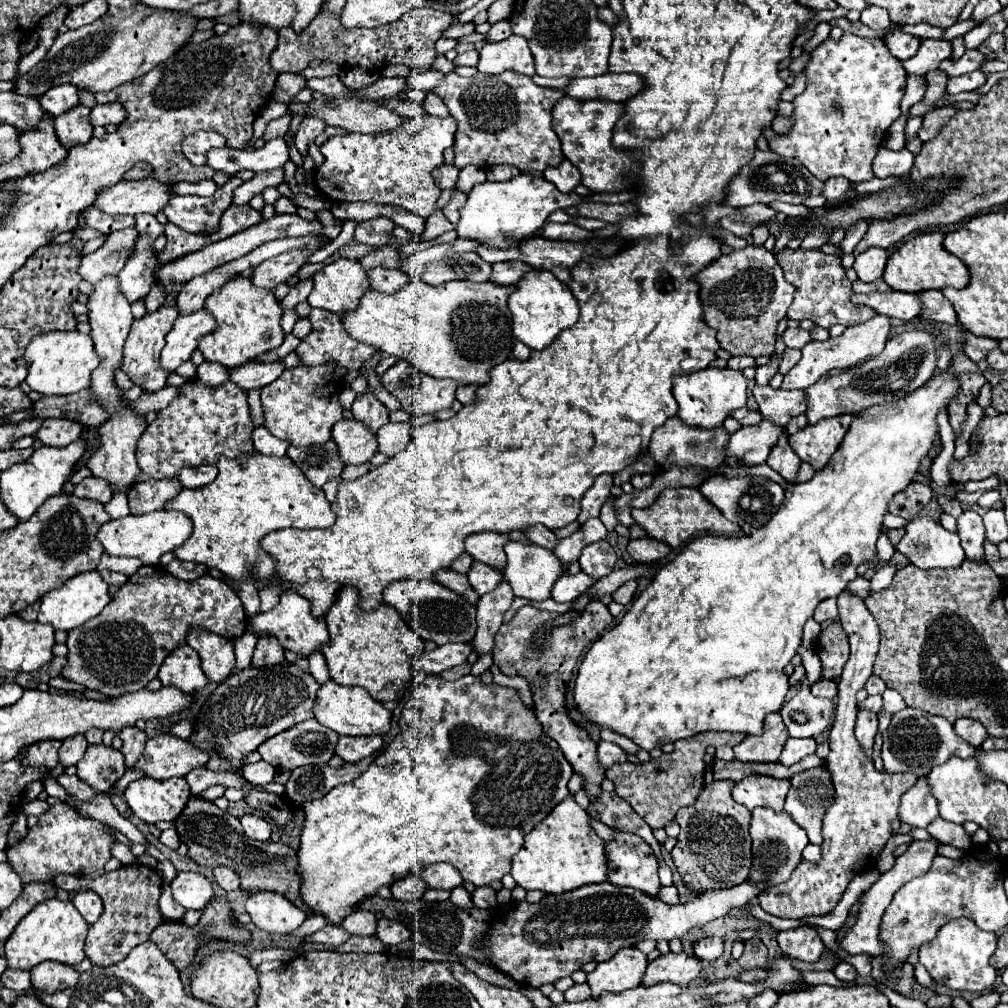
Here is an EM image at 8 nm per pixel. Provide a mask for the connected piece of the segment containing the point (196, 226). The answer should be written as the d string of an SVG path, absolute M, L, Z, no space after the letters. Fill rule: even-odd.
M232 176L214 196L172 196L162 212L168 222L186 232L216 232L220 216L232 204L232 192L238 184L238 178Z

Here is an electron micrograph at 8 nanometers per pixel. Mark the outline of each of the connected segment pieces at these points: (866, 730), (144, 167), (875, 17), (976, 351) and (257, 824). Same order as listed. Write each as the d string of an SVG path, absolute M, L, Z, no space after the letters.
M860 710L858 718L856 718L856 738L862 744L862 748L866 750L866 754L872 758L872 744L874 744L874 736L878 732L878 718L874 712L870 710Z
M140 162L140 164L136 164L134 168L130 168L130 170L124 174L124 180L144 180L144 178L148 178L150 174L152 174L152 168L148 168L148 164Z
M868 6L868 8L862 12L860 22L866 24L868 28L872 28L874 32L882 32L884 36L888 36L888 34L894 32L894 24L892 24L888 12L884 12L884 8Z
M964 330L964 354L972 362L980 362L986 356L986 352L996 346L998 346L998 342L994 338L980 338L980 336L974 336L972 332Z
M246 814L240 818L240 822L242 822L246 836L250 836L254 840L262 840L262 842L270 840L270 824L264 818L260 818L256 814Z

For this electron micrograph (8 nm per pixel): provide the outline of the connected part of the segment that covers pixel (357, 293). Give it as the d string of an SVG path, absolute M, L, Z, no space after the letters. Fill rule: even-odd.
M340 258L314 274L314 288L308 296L308 304L336 314L354 310L368 284L368 274L358 260Z

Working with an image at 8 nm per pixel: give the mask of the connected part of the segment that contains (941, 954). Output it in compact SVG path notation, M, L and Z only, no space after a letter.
M956 918L948 920L948 924L940 928L938 936L920 948L920 962L936 982L952 990L982 992L990 988L996 980L996 970L988 962L994 950L996 950L996 934L980 930L968 918Z

